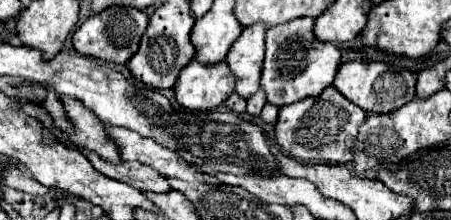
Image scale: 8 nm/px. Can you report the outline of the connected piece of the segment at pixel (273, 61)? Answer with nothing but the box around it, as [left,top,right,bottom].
[261,18,341,106]

